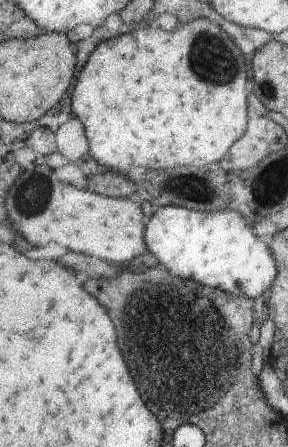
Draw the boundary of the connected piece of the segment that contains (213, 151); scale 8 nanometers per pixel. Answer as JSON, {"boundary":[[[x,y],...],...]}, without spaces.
{"boundary":[[[192,19],[183,22],[183,25],[175,27],[173,31],[163,31],[153,24],[142,29],[135,29],[131,33],[126,33],[102,41],[89,53],[89,57],[82,67],[75,86],[71,93],[71,115],[83,125],[83,133],[88,145],[88,157],[91,157],[97,166],[113,172],[123,173],[126,169],[133,172],[144,171],[146,169],[167,169],[171,167],[191,166],[205,167],[205,165],[215,166],[216,163],[227,153],[229,147],[245,133],[247,123],[247,91],[245,90],[245,80],[249,76],[249,68],[244,64],[244,54],[242,54],[231,39],[215,23],[208,19]]]}

